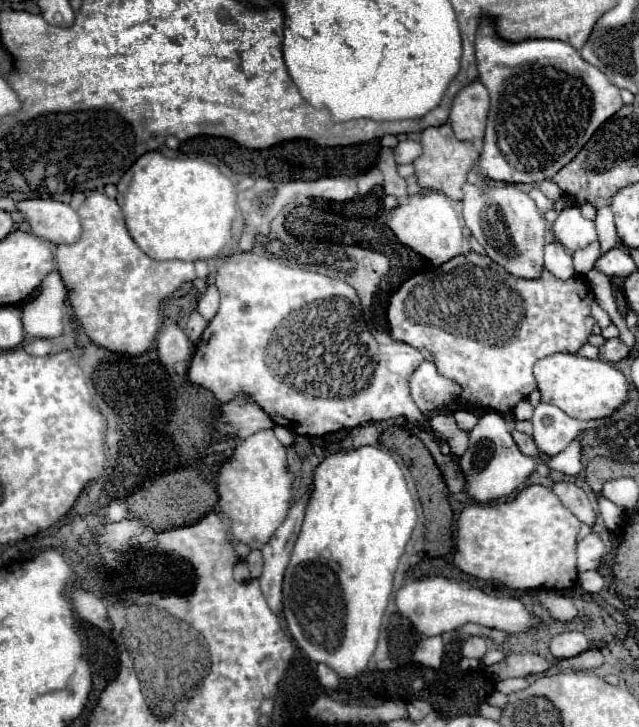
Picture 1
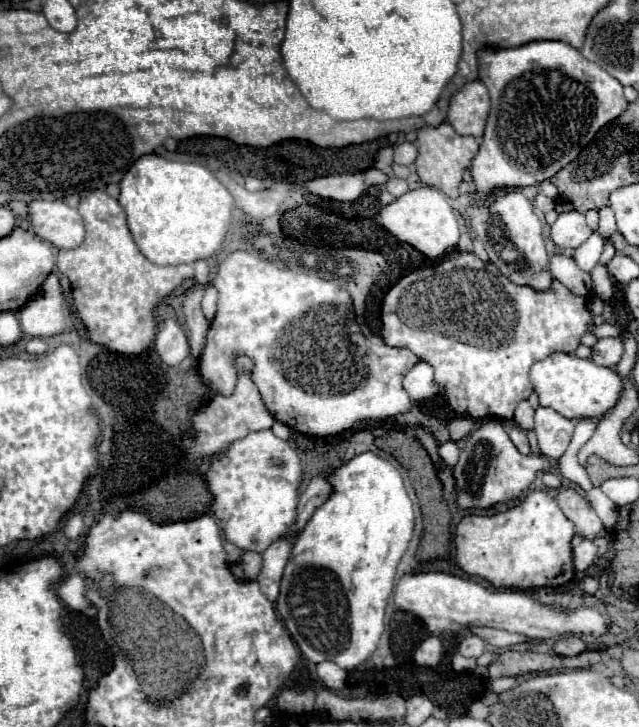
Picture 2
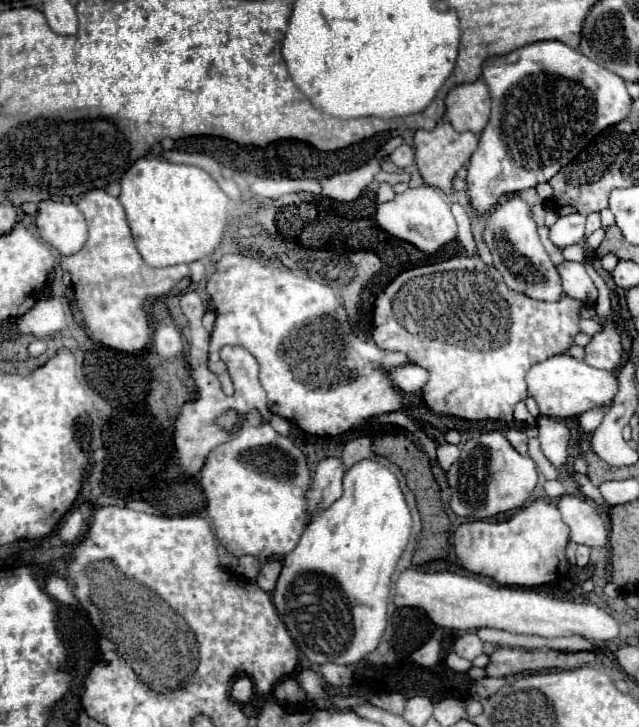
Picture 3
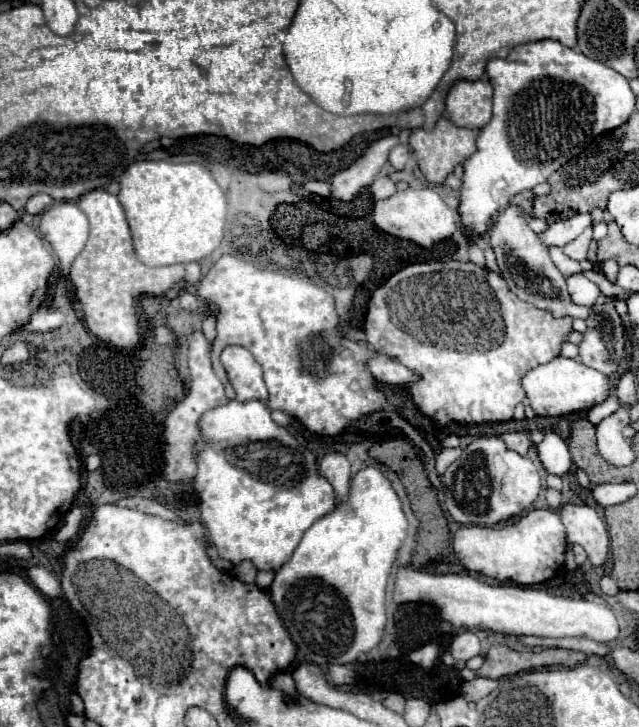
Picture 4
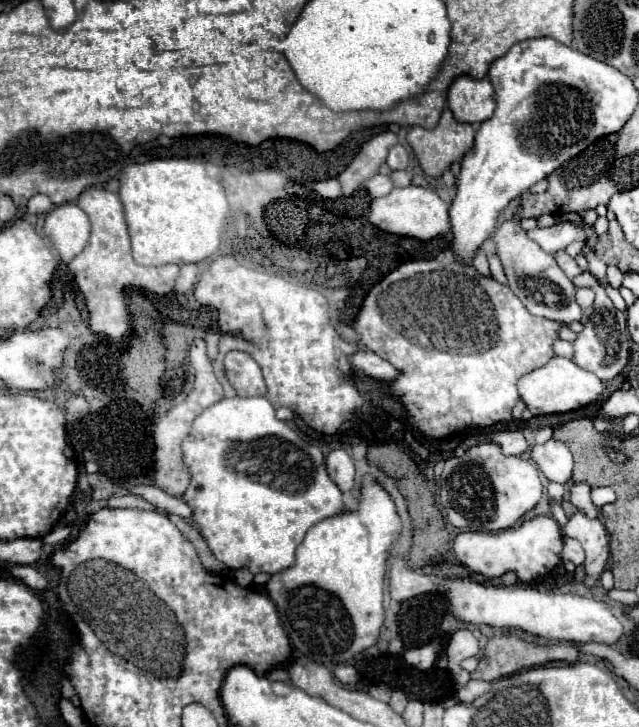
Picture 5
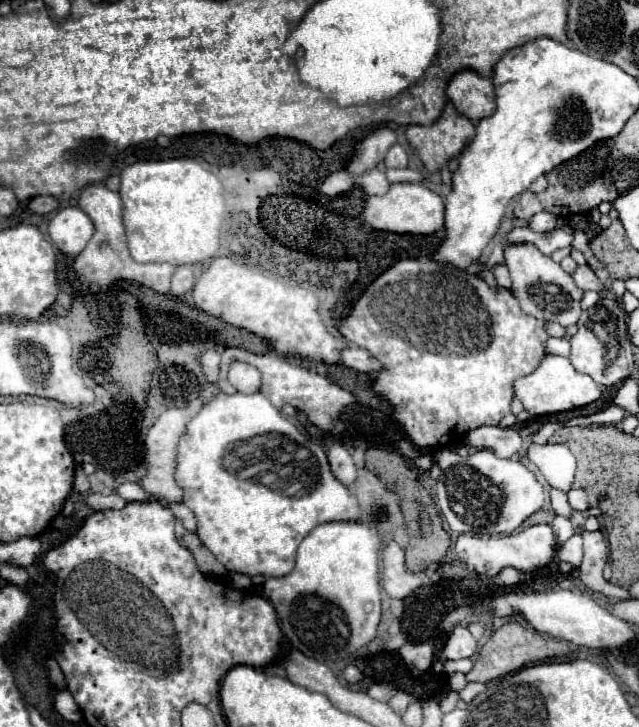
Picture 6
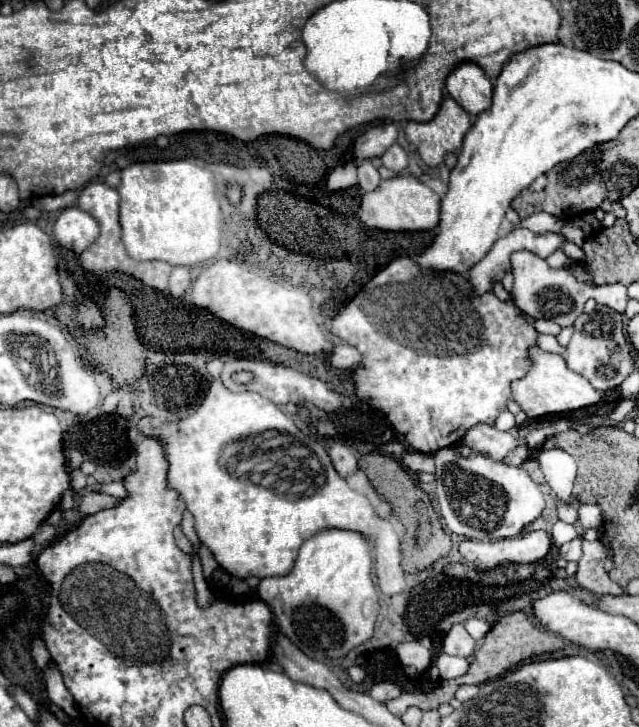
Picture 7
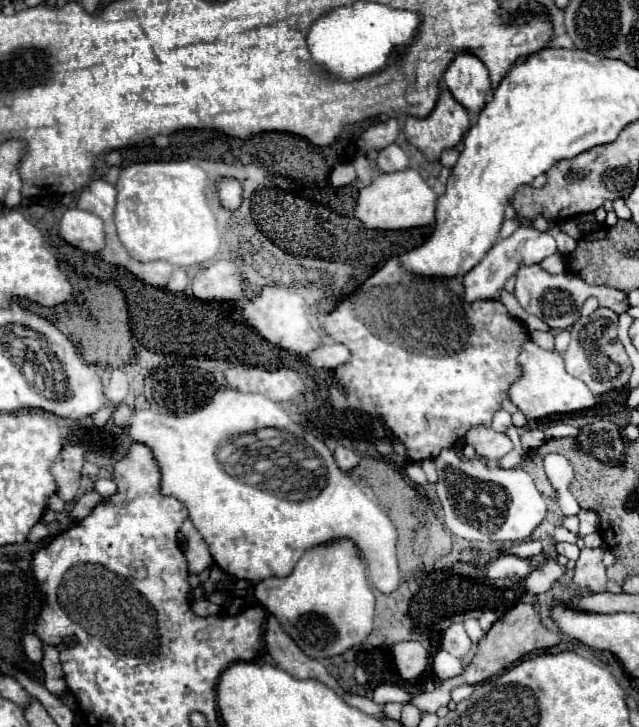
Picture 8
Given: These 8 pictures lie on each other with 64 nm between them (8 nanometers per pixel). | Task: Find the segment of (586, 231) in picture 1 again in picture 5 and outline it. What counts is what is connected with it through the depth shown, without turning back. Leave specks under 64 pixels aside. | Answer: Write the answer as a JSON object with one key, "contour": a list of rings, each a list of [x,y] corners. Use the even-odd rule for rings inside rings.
{"contour":[[[590,210],[582,216],[580,224],[574,222],[558,222],[550,228],[536,228],[530,230],[528,234],[532,236],[532,240],[536,240],[546,252],[556,252],[556,250],[564,250],[570,242],[574,242],[584,228],[590,228],[596,222],[596,212]]]}

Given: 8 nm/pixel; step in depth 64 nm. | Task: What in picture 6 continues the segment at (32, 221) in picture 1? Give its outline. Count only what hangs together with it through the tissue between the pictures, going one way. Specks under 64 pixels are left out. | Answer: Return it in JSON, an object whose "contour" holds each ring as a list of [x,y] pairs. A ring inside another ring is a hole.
{"contour":[[[62,206],[48,222],[48,236],[66,256],[78,256],[92,238],[92,220],[78,206]]]}

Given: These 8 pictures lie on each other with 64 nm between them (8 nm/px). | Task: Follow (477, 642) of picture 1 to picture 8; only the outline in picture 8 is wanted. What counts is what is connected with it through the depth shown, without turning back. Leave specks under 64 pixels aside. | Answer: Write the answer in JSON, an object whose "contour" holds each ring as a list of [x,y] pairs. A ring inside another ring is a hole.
{"contour":[[[460,622],[446,628],[444,638],[442,638],[442,648],[446,652],[450,652],[452,656],[458,656],[458,658],[466,656],[472,650],[472,642],[470,642],[470,638],[468,638],[468,634]]]}

